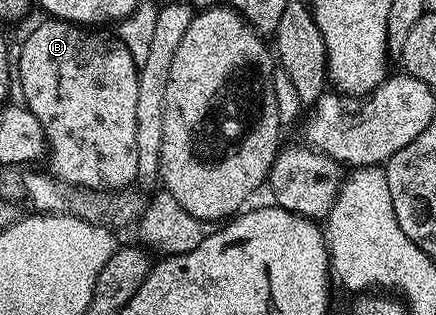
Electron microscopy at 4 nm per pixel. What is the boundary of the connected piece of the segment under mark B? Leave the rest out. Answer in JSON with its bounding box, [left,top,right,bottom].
[17,20,139,192]

